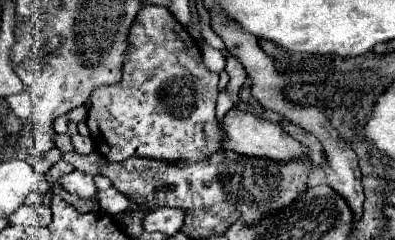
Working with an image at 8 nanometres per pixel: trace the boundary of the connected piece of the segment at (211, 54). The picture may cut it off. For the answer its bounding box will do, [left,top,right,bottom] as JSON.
[202,43,226,71]

